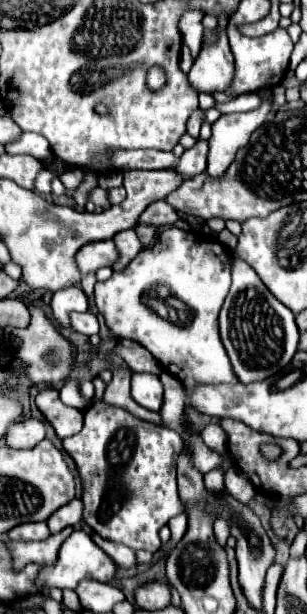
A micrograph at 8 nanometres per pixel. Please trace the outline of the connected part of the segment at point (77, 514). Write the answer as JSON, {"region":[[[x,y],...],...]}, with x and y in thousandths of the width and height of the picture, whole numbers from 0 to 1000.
{"region":[[[244,811],[238,818],[199,824],[199,831],[186,831],[179,837],[166,837],[160,847],[153,847],[153,857],[160,857],[166,870],[186,870],[205,860],[244,857],[251,850],[264,850],[264,837],[270,837],[270,818]]]}

